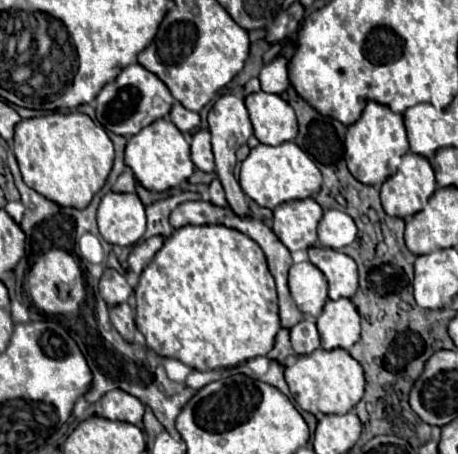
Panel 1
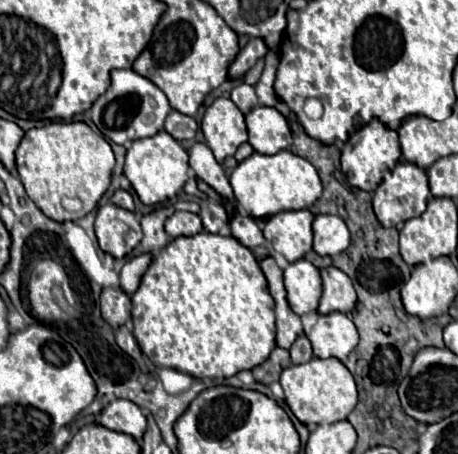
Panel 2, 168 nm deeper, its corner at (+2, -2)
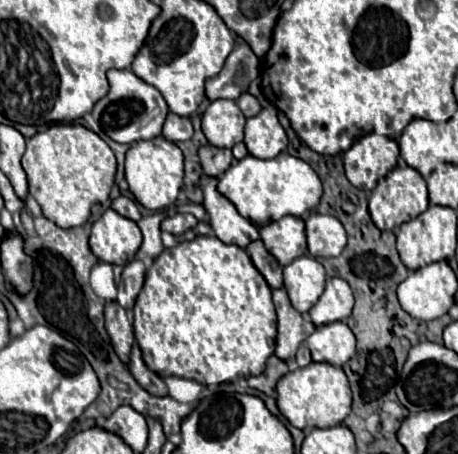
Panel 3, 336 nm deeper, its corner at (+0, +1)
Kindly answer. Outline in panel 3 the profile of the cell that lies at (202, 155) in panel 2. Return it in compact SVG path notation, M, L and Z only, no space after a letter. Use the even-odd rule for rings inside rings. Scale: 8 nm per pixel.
M206 181L204 191L204 209L210 217L210 225L214 235L222 243L234 243L238 247L248 247L248 243L260 239L258 229L244 219L226 197L216 191L218 181Z

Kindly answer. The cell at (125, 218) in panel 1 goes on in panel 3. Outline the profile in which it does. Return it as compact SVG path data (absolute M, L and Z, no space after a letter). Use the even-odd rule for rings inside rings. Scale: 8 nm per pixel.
M108 209L94 225L90 233L90 251L98 261L110 265L126 265L134 259L142 243L138 225L116 211Z

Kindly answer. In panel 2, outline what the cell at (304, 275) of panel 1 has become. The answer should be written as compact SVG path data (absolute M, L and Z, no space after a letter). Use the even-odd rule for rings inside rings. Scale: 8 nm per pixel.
M296 260L284 270L284 284L288 292L288 304L296 314L314 312L322 296L320 272L308 260Z

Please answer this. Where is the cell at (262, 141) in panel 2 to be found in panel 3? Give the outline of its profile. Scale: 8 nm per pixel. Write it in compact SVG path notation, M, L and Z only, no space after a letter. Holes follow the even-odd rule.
M262 109L260 115L246 121L244 145L256 159L272 159L288 147L288 137L278 123L276 111Z

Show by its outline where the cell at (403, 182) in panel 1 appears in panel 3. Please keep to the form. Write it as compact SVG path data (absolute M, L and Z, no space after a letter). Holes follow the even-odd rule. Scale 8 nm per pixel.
M398 165L396 169L392 169L384 179L382 183L376 185L376 189L370 193L370 199L368 199L368 211L370 211L370 217L374 221L374 225L378 229L394 229L414 217L418 217L420 213L424 213L428 209L430 201L428 201L428 189L426 189L426 181L424 177L408 167L408 165Z

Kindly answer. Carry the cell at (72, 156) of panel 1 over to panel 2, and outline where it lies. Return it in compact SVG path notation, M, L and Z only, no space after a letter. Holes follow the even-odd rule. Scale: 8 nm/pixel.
M50 122L40 128L30 128L16 150L16 170L26 194L56 222L76 220L94 210L110 186L112 168L114 152L110 144L102 134L92 132L86 122ZM64 198L78 198L82 202L82 210L66 210L62 206Z

